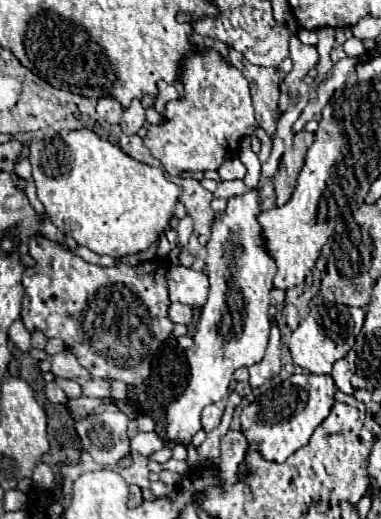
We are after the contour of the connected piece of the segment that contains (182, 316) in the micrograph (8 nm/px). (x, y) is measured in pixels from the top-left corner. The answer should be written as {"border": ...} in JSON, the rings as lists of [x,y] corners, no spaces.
{"border":[[[172,304],[168,308],[168,316],[172,322],[178,322],[178,324],[190,324],[192,322],[192,308],[186,306],[186,304]]]}

